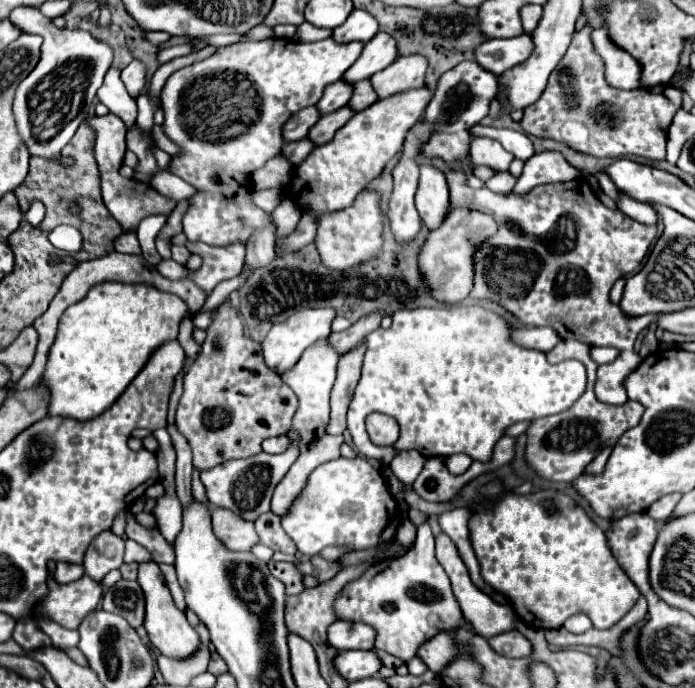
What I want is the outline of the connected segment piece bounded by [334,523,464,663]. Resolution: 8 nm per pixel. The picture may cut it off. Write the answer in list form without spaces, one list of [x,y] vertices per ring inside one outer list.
[[[428,523],[418,527],[414,545],[402,557],[388,557],[370,565],[362,577],[350,581],[334,601],[334,613],[340,621],[366,623],[376,629],[376,649],[382,649],[408,663],[416,649],[440,629],[458,629],[464,625],[462,611],[452,593],[448,575],[434,557],[434,535]]]

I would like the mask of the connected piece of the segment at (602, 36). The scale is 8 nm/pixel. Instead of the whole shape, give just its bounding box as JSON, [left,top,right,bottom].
[592,27,640,89]

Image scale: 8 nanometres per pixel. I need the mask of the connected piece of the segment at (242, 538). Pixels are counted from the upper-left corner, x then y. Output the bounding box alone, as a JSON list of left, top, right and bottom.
[212,509,258,551]

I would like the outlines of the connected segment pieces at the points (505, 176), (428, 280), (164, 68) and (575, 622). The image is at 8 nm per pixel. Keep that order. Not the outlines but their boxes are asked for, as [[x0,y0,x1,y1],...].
[[486,171,516,193],[418,209,496,303],[147,45,218,125],[564,613,592,633]]

